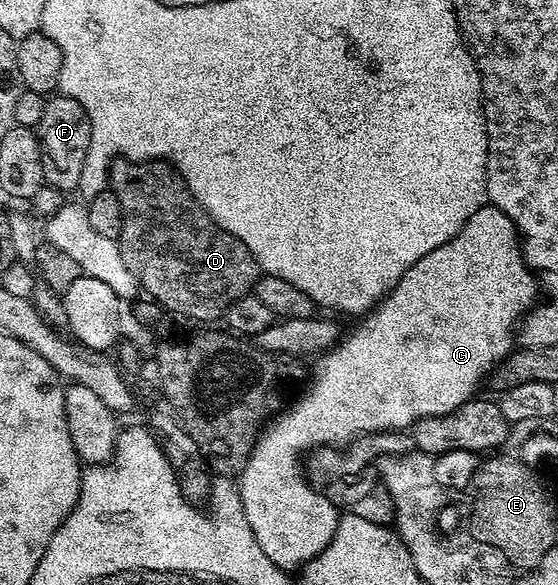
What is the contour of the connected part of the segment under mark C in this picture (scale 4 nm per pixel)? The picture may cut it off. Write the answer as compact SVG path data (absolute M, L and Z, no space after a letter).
M491 204L481 206L479 210L475 210L472 213L470 220L466 220L466 224L452 237L452 241L445 246L440 246L434 252L430 252L425 258L418 259L402 275L391 291L385 294L375 306L357 321L361 322L349 334L347 331L332 349L325 350L323 354L315 359L317 374L313 376L312 383L301 392L300 399L288 411L285 412L284 410L277 413L260 430L256 445L248 458L248 463L238 478L238 481L240 481L240 488L238 487L239 505L242 507L242 515L244 514L245 520L248 521L245 522L247 529L260 534L262 546L268 549L270 555L278 556L279 559L286 559L287 561L298 560L306 552L311 552L314 557L318 557L328 546L330 540L336 537L336 523L338 521L338 514L336 515L336 513L338 513L338 507L335 502L329 500L325 494L312 485L306 474L304 478L304 470L300 467L300 450L309 449L308 451L311 451L321 444L340 444L336 442L348 444L361 436L375 436L381 432L404 432L419 418L448 414L451 410L456 410L463 402L468 402L473 398L477 393L476 385L483 378L485 381L486 376L491 375L493 367L512 353L514 350L513 331L517 329L522 316L527 315L528 311L537 305L537 302L538 278L530 269L528 263L524 261L522 239L516 233L516 225L505 214L500 213L500 209L497 206Z

